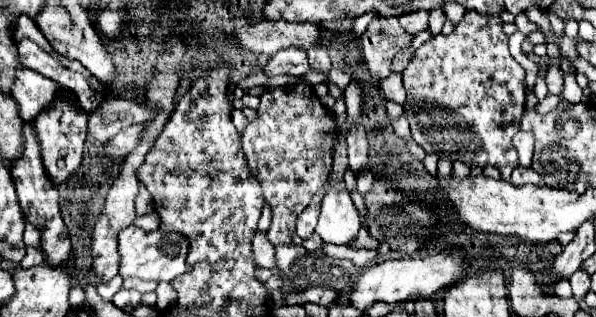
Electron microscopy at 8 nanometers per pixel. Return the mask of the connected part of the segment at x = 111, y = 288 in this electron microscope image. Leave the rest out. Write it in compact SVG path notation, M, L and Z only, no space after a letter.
M114 276L110 282L104 282L104 284L98 284L96 290L100 294L100 298L104 300L112 300L112 296L122 288L122 276Z

